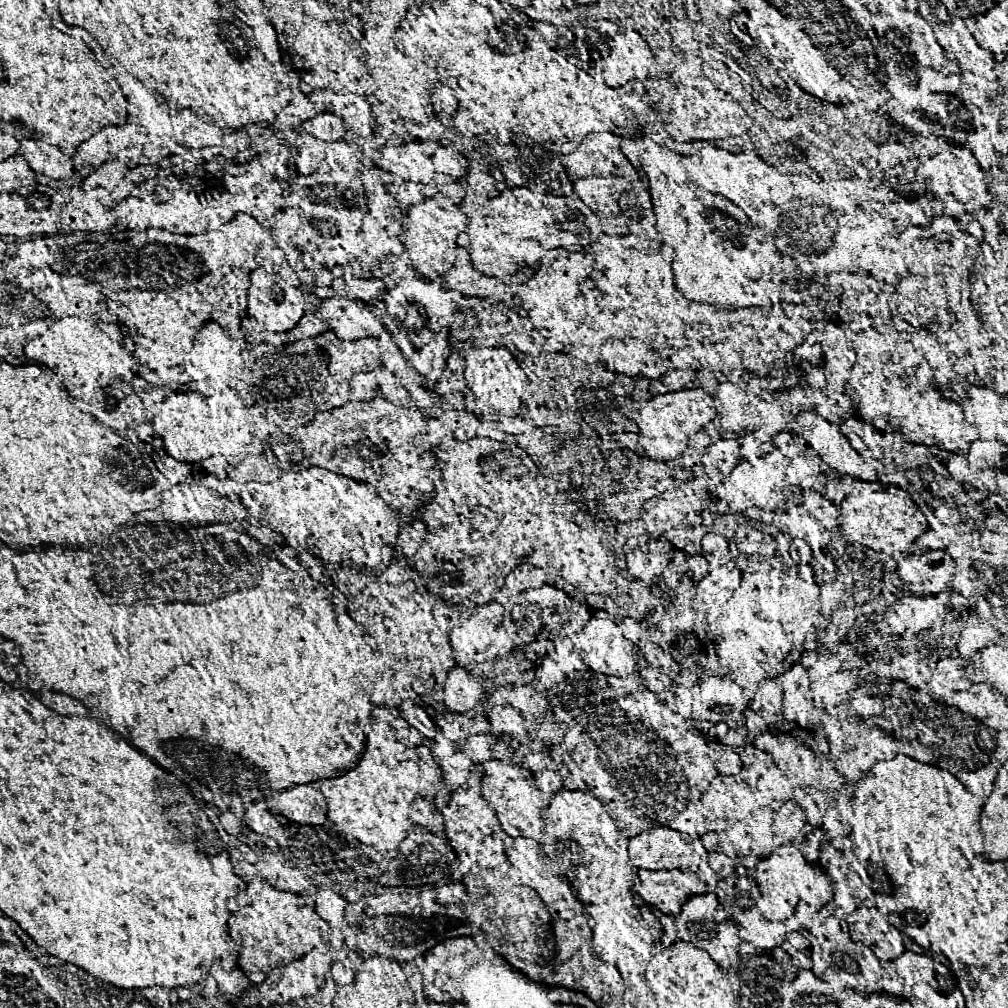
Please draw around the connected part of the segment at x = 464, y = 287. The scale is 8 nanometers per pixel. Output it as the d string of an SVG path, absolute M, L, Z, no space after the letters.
M456 247L456 261L450 267L450 271L442 277L444 289L452 289L452 291L458 291L462 295L488 297L494 283L496 283L494 279L484 277L480 271L476 271L472 267L470 257L462 247Z

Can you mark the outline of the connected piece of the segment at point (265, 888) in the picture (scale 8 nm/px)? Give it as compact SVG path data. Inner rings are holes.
M238 849L230 851L230 859L236 877L246 885L246 889L238 893L228 905L228 957L232 957L232 963L244 971L252 985L260 985L268 971L290 965L292 961L304 957L308 951L328 945L330 929L314 909L314 887L300 895L290 895L270 887L258 875L256 867L248 865L240 857Z

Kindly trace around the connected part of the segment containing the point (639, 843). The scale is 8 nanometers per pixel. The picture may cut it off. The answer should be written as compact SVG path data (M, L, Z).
M652 827L634 839L628 841L628 863L634 869L648 869L648 871L684 871L684 873L696 873L700 861L706 857L706 849L698 837L684 835L680 831L668 829L668 827Z

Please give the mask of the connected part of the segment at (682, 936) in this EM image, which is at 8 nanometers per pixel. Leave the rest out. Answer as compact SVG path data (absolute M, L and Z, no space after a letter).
M704 893L700 897L692 897L692 901L684 903L684 909L682 909L680 917L676 919L676 929L678 929L678 941L696 945L698 949L706 951L714 959L714 963L722 969L728 969L730 963L738 955L738 947L740 947L738 929L730 921L724 907L720 907L720 903L710 893Z

